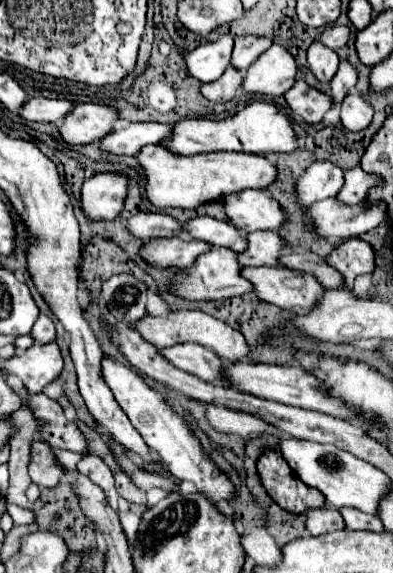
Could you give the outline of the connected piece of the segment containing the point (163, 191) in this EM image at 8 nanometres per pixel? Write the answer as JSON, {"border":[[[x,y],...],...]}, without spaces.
{"border":[[[145,145],[137,155],[137,161],[145,169],[147,175],[147,199],[163,209],[163,207],[187,207],[197,209],[203,203],[217,201],[225,195],[239,193],[245,189],[261,189],[265,191],[269,185],[277,181],[277,167],[265,159],[263,155],[247,155],[247,153],[199,153],[199,155],[177,155],[163,145]]]}

